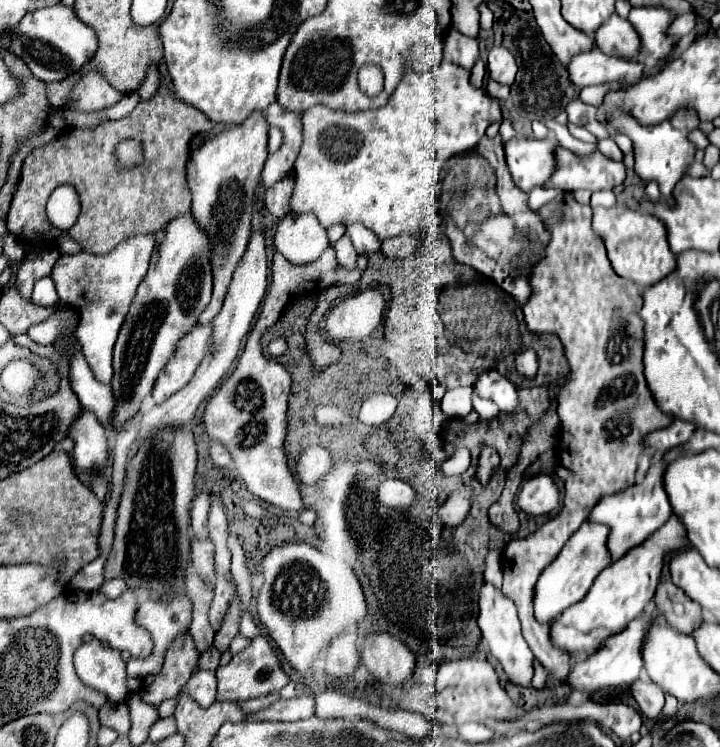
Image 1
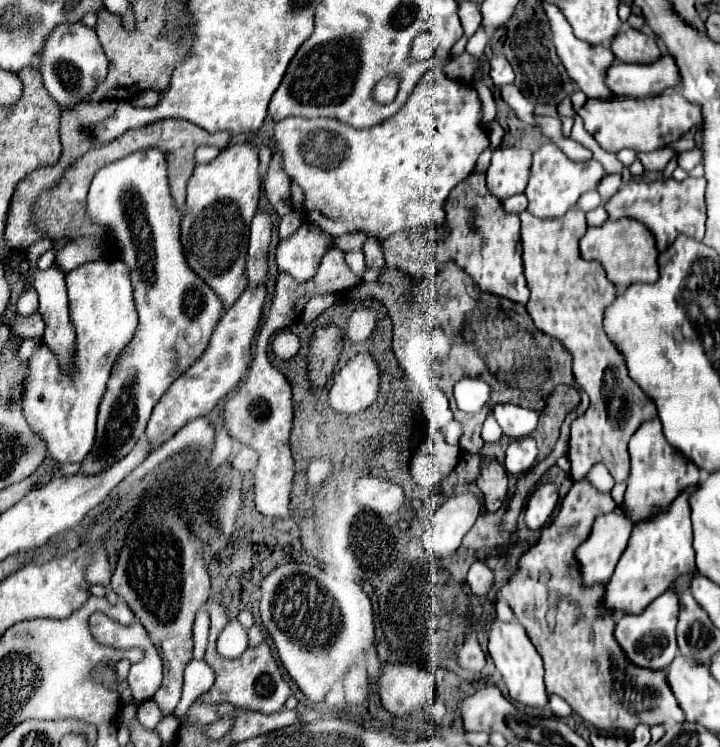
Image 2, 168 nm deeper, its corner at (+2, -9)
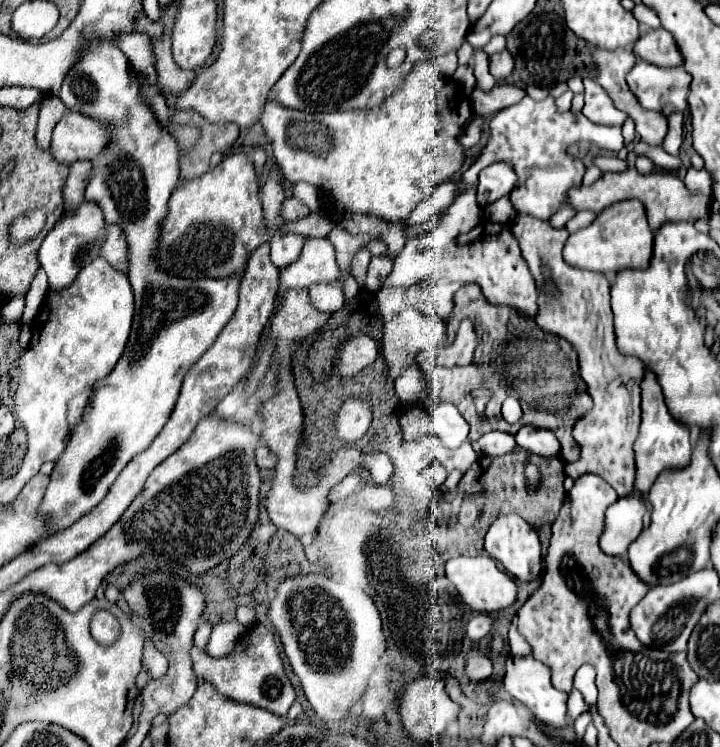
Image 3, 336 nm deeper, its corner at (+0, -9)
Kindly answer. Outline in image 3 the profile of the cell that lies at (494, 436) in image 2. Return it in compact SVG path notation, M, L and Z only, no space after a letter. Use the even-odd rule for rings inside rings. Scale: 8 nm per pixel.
M490 431L486 435L482 435L476 443L472 443L474 449L478 453L490 455L490 457L500 457L506 453L512 453L516 449L516 441L512 433L504 433L504 431Z

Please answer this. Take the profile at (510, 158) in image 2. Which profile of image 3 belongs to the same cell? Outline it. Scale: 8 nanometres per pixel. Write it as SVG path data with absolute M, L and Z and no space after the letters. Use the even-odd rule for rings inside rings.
M492 163L480 171L478 203L494 203L496 199L510 195L516 187L516 171L508 163Z

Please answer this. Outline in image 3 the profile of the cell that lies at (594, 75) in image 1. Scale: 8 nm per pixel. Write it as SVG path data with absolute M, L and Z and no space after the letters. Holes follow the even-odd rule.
M636 61L628 73L628 87L644 109L660 111L666 117L686 109L686 95L692 77L684 67L662 69L646 61Z

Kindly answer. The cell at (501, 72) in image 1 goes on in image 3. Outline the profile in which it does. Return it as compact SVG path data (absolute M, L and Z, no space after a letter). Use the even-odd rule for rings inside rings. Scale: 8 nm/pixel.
M502 51L494 57L490 57L490 73L494 75L496 81L504 81L512 75L514 71L514 57L508 51Z

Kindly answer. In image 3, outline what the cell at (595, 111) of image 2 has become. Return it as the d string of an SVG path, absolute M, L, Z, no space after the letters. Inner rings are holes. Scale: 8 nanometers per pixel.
M586 79L584 85L586 85L586 93L584 93L586 105L584 105L582 113L592 123L608 125L608 127L622 127L628 116L614 107L612 99L606 93L602 93L600 85L594 83L592 79Z

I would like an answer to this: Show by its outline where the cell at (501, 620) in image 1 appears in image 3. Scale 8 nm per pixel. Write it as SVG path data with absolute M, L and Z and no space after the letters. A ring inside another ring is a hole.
M510 655L506 659L506 675L502 679L502 685L512 697L516 697L520 703L524 703L538 721L548 723L552 727L562 727L566 723L566 719L568 719L566 717L568 695L552 687L550 669L544 663L536 661L532 655L526 655L526 657L512 657Z

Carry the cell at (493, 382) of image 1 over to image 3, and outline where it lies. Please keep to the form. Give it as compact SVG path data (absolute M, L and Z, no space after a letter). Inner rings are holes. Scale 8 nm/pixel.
M524 425L516 433L516 445L540 457L554 457L554 455L558 457L560 455L560 443L554 437L554 433L534 427L534 425Z

